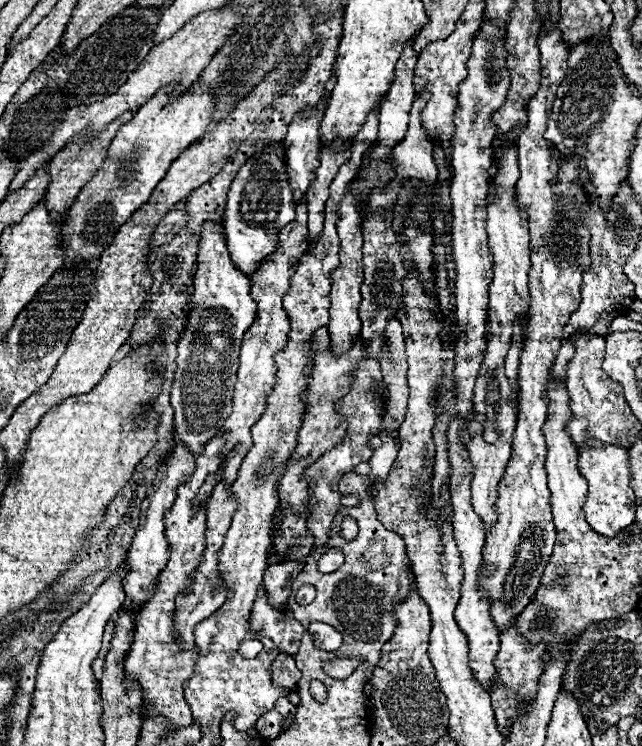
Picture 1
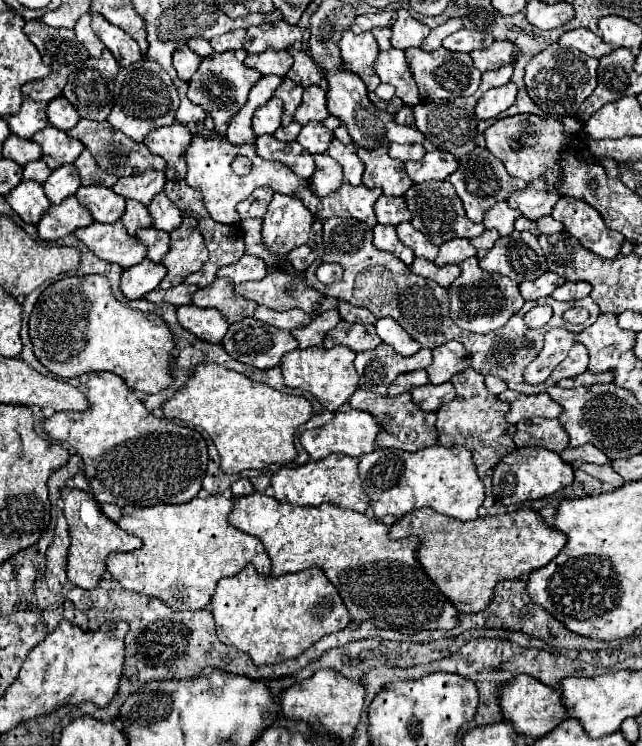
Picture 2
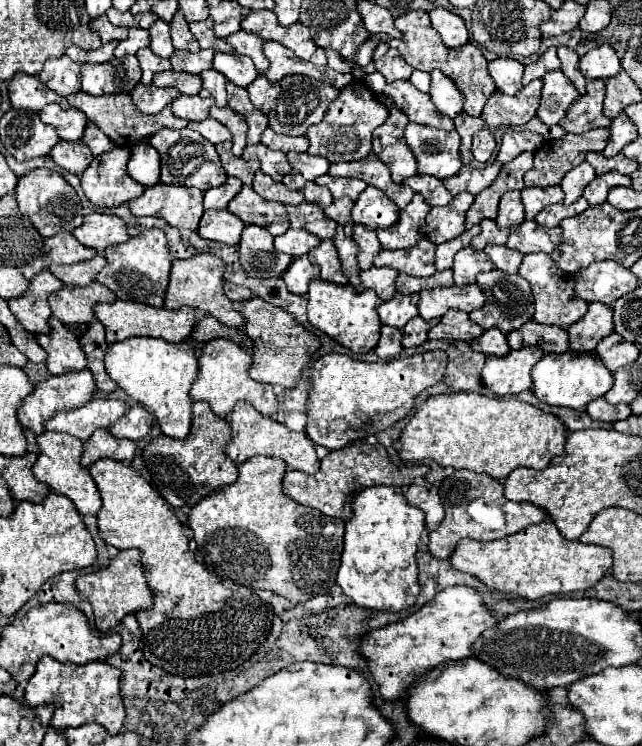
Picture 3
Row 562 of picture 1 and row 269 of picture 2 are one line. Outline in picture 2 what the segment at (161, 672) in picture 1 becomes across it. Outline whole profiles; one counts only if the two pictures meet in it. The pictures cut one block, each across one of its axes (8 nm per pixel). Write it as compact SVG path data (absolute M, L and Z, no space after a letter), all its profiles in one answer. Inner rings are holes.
M188 210L182 212L182 224L170 232L170 250L162 258L162 266L166 266L166 276L160 282L162 290L174 288L184 282L184 278L208 260L208 250L204 238L198 230L198 220L190 216Z

